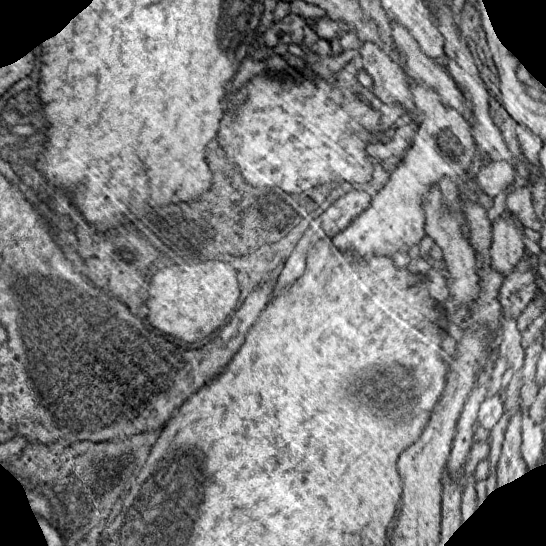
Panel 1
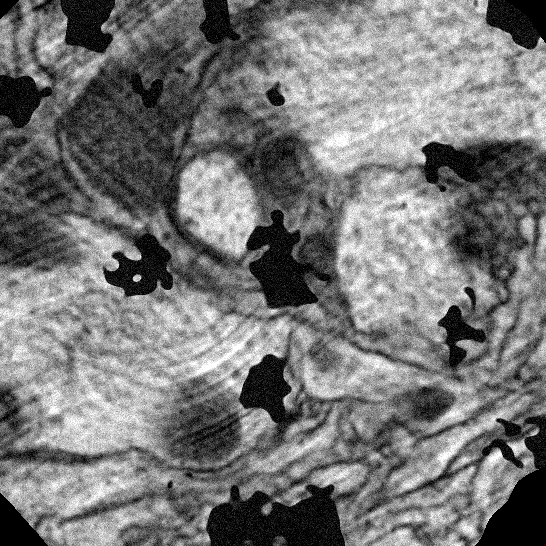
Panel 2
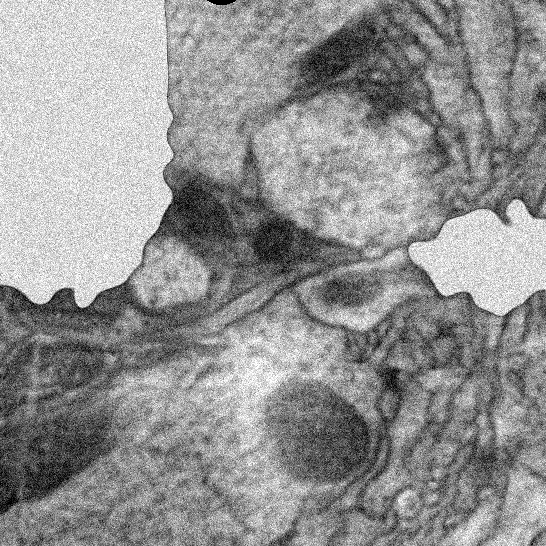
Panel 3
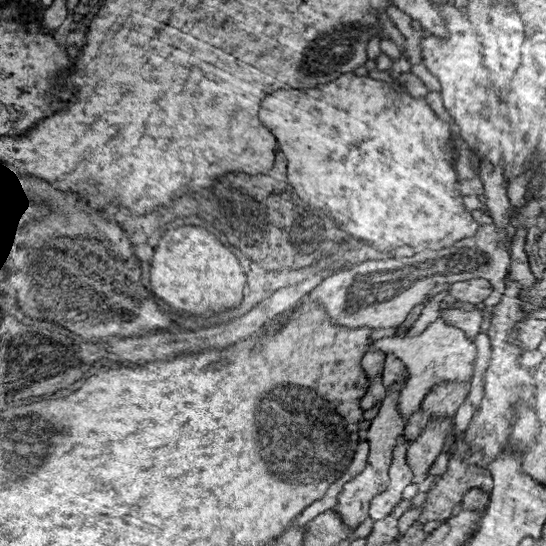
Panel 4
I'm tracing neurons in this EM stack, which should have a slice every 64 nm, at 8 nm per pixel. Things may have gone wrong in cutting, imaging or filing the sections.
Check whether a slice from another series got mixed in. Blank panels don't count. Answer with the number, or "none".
none

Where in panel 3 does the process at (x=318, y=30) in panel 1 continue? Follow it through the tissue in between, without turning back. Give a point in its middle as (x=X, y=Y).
(x=447, y=97)

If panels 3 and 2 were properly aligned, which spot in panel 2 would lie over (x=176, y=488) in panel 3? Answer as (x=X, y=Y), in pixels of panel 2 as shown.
(x=44, y=330)

